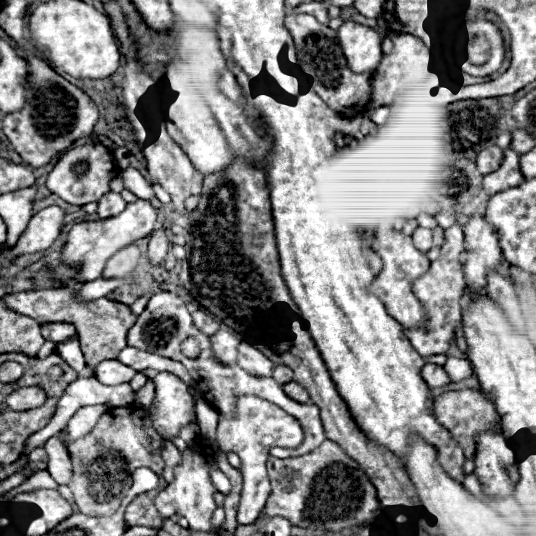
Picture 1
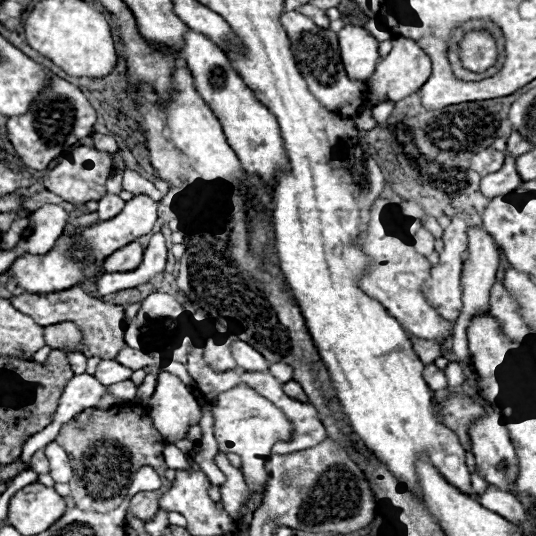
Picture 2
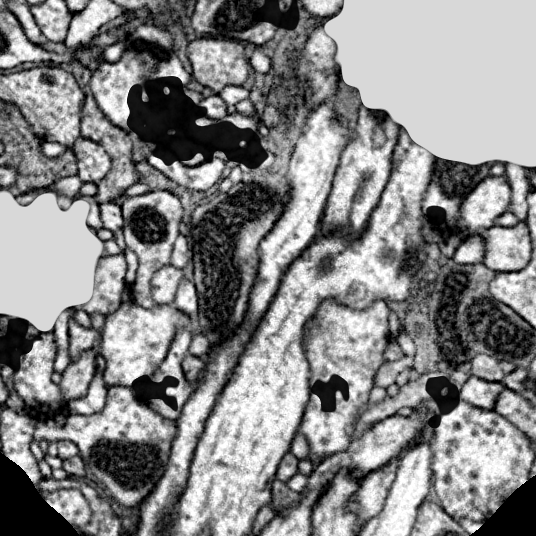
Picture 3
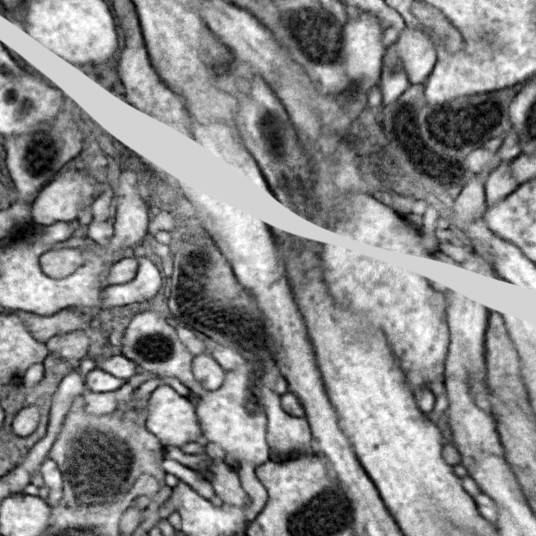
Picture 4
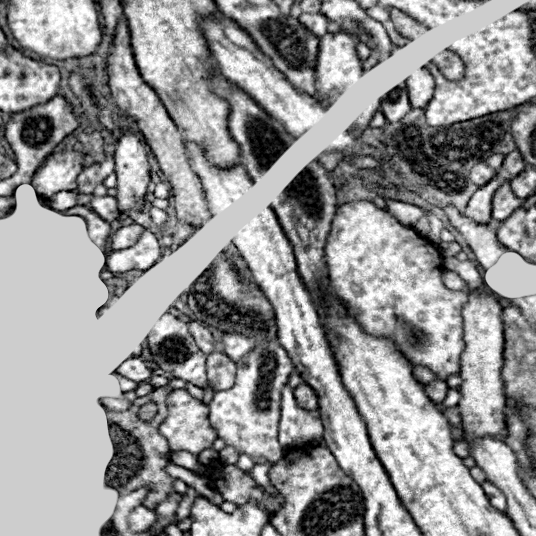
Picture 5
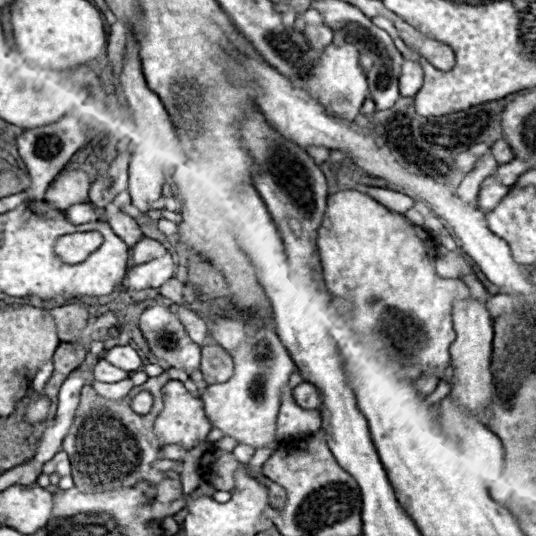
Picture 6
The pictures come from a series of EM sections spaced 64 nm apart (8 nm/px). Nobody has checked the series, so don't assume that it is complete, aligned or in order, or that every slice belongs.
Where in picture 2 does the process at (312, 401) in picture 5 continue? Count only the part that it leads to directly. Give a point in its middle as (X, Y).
(296, 391)

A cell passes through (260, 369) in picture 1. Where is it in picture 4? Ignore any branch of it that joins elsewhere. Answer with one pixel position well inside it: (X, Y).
(228, 358)

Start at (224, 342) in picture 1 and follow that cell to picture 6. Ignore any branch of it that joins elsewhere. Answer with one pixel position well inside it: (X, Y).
(217, 366)

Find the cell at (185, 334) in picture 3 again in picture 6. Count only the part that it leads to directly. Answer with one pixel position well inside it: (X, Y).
(294, 422)

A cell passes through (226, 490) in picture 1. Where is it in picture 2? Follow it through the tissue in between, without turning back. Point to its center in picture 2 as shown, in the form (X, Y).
(204, 452)

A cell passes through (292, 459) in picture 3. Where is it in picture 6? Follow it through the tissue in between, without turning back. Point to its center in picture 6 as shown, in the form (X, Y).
(425, 386)

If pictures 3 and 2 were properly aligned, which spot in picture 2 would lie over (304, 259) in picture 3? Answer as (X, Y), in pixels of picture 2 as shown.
(284, 235)

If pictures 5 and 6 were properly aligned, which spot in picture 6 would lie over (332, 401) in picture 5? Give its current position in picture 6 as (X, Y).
(332, 399)

